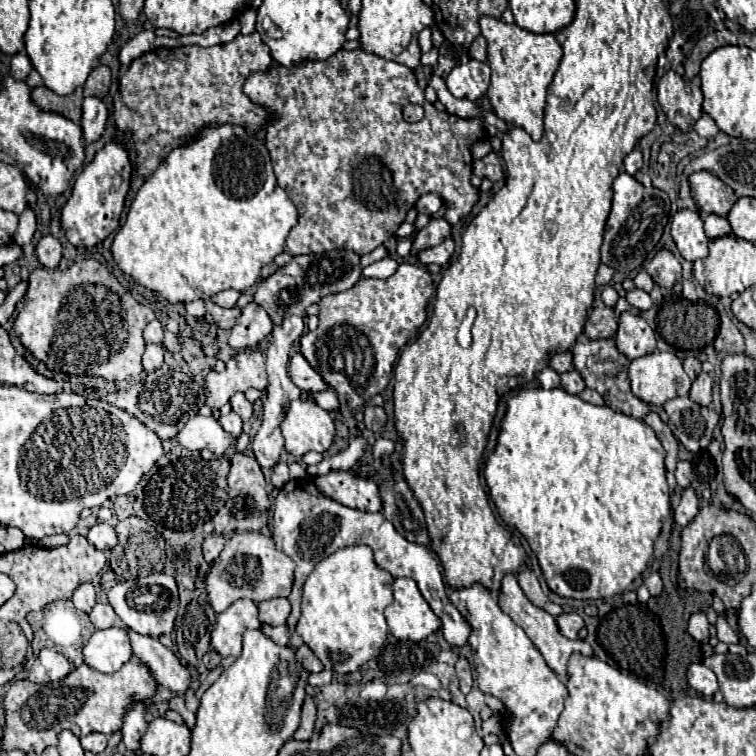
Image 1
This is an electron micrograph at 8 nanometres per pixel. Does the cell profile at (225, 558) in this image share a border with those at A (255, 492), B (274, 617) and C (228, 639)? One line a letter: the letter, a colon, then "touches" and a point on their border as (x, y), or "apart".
A: touches (244, 531)
B: touches (272, 598)
C: touches (235, 601)

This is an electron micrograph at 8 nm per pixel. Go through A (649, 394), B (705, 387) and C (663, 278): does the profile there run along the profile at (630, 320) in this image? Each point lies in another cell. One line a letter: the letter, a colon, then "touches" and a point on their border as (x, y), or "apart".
A: touches (643, 355)
B: apart
C: apart

